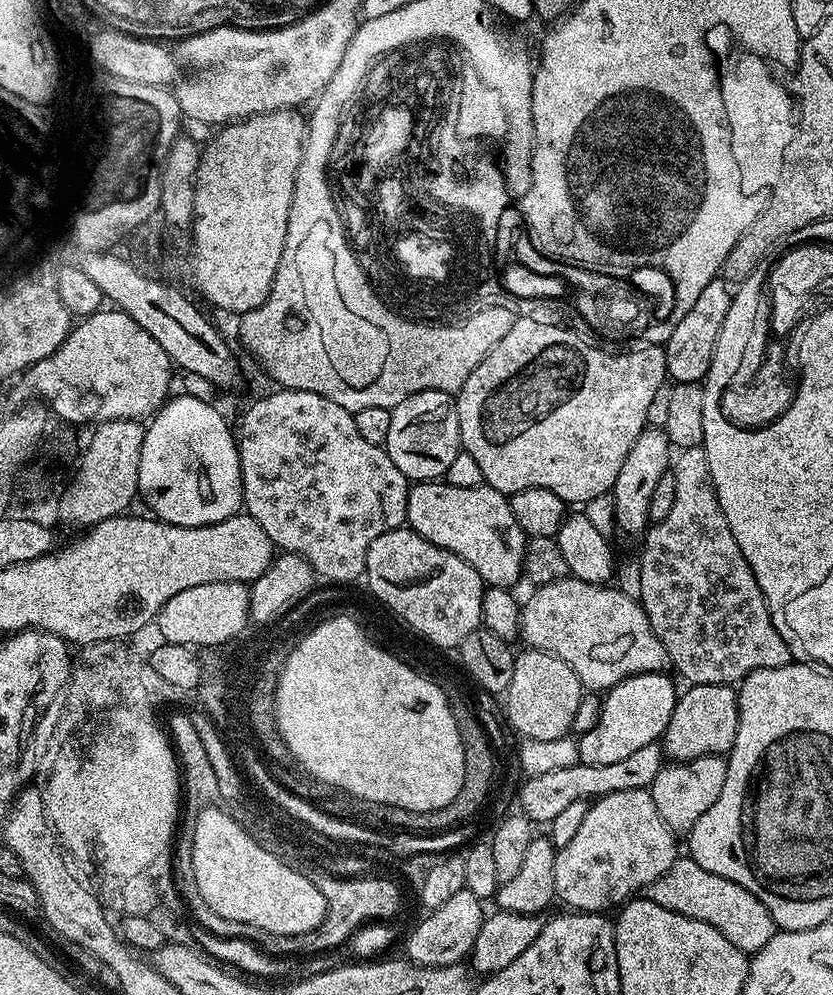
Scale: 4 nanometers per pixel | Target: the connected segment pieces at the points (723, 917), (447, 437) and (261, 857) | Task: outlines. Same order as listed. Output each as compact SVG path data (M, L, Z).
M678 858L652 884L642 889L645 900L652 900L659 908L668 912L677 912L691 920L701 920L704 924L714 926L714 930L731 942L737 952L755 954L761 952L774 938L778 931L770 910L746 886L738 886L738 882L730 882L730 878L722 878L718 874L710 874L710 870L702 870L698 862L691 858Z
M422 390L418 394L410 394L398 406L394 406L390 414L390 435L382 445L390 454L390 462L402 470L402 474L409 482L436 482L444 477L450 467L450 461L454 454L462 451L460 443L460 423L458 422L458 410L453 393L442 390Z
M220 806L203 808L194 818L194 878L202 898L206 898L206 906L210 906L214 914L222 914L222 918L234 918L234 922L250 922L250 926L258 926L264 932L273 932L279 936L297 936L317 928L323 922L328 906L314 884L292 869L286 861L268 853L249 835L231 811L224 809L223 812L220 808L224 809Z

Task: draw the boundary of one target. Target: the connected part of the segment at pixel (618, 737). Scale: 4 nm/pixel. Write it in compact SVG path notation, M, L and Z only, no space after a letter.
M643 672L610 688L601 701L599 721L577 741L581 764L604 766L628 758L639 747L653 744L663 737L676 705L678 688L664 672Z

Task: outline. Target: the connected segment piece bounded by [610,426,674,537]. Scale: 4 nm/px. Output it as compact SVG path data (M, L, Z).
M645 426L642 434L638 434L638 438L634 438L634 446L630 446L630 454L626 454L626 462L622 466L622 470L618 470L618 478L610 493L621 533L624 531L628 536L638 535L637 537L639 537L649 527L650 498L654 495L654 490L662 478L662 474L670 471L673 460L674 447L669 442L663 428Z

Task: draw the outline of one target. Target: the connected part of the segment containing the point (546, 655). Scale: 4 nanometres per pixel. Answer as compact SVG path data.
M537 648L516 652L514 662L514 678L510 678L508 691L503 693L504 712L508 715L508 724L525 740L545 740L546 738L562 738L572 732L574 714L578 714L578 706L586 695L586 689L580 683L578 674L562 658L558 658L553 652L540 652Z

